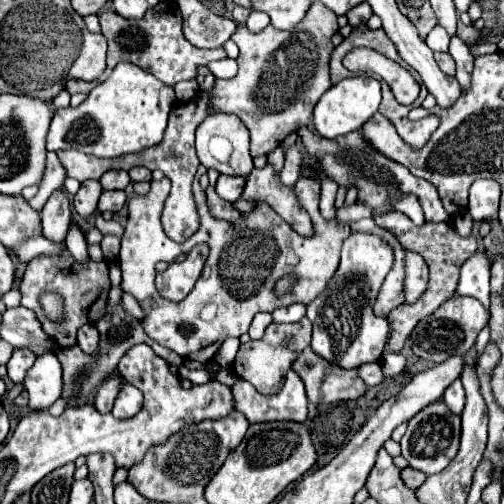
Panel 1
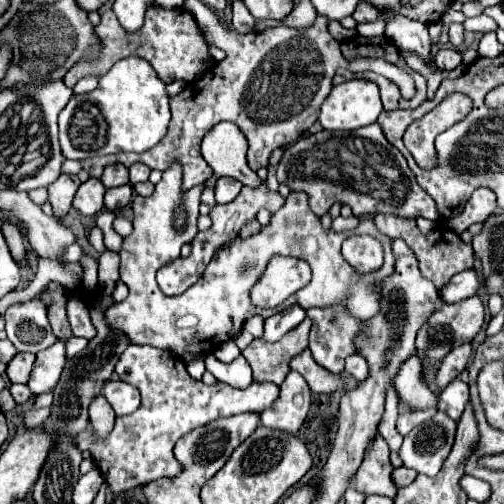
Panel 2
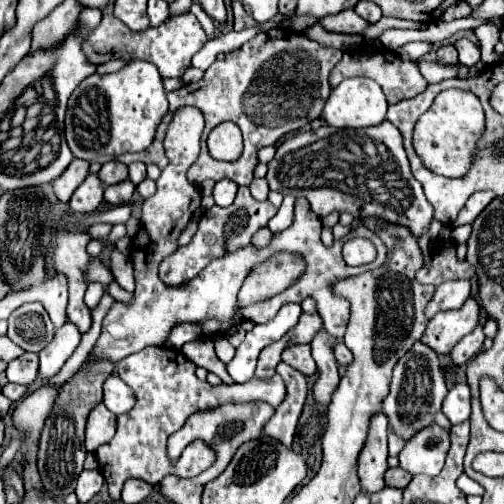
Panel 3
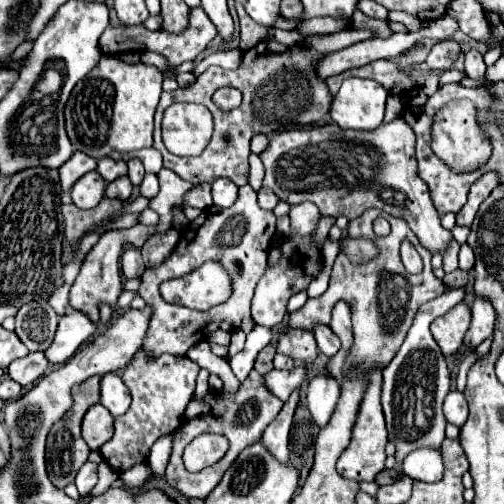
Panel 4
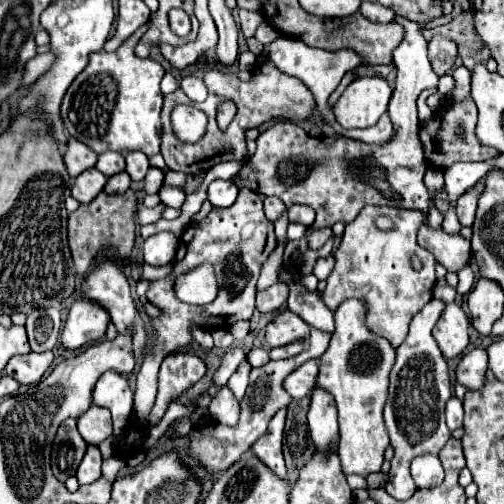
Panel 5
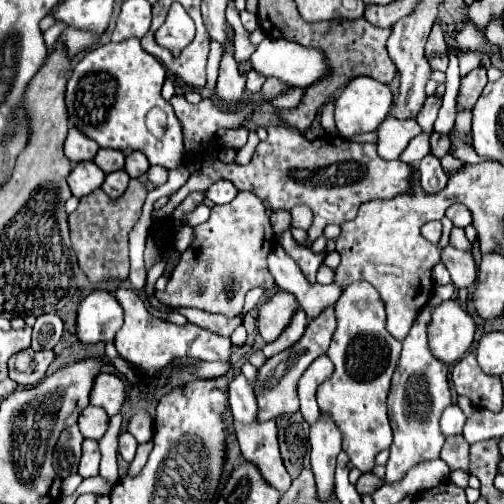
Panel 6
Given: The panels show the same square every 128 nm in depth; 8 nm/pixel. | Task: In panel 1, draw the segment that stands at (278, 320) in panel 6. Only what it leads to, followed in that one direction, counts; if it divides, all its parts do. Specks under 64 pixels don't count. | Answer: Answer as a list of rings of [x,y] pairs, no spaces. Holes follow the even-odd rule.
[[[304,348],[292,368],[302,378],[308,400],[316,404],[356,400],[366,392],[366,384],[356,370],[344,370],[338,364],[330,364],[316,356],[312,348]]]

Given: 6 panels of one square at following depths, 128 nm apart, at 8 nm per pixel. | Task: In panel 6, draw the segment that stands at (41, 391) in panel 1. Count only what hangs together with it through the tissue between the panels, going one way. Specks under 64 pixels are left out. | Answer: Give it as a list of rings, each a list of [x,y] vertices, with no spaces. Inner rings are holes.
[[[96,290],[80,302],[76,316],[76,336],[82,344],[114,340],[120,326],[122,308],[110,292]]]

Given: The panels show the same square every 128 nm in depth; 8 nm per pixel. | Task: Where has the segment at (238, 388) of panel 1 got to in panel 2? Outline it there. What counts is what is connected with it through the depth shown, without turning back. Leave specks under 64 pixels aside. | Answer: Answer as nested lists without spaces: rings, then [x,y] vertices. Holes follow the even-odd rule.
[[[290,370],[284,384],[280,386],[280,396],[272,406],[260,412],[260,424],[266,428],[286,430],[296,434],[304,424],[310,410],[310,388],[306,380]]]

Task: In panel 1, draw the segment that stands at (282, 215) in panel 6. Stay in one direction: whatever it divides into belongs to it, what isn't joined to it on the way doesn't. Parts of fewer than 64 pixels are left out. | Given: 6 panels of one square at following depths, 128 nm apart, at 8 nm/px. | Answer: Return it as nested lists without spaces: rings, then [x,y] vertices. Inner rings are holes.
[[[210,112],[198,126],[196,130],[196,152],[200,162],[206,168],[214,168],[220,174],[228,176],[248,176],[254,168],[252,156],[248,150],[250,138],[248,138],[248,128],[242,124],[238,116],[224,114],[224,112]]]

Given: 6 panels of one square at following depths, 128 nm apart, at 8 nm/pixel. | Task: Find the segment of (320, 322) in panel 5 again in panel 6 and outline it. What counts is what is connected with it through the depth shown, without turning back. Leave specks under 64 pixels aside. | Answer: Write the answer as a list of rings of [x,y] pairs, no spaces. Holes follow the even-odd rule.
[[[276,246],[270,252],[268,268],[270,268],[270,274],[274,276],[276,284],[280,286],[280,290],[292,292],[298,306],[306,312],[308,318],[320,316],[320,312],[324,312],[324,308],[334,306],[336,300],[340,298],[340,286],[336,286],[336,284],[322,286],[318,282],[310,282],[302,274],[302,270],[296,266],[296,262],[280,246]]]

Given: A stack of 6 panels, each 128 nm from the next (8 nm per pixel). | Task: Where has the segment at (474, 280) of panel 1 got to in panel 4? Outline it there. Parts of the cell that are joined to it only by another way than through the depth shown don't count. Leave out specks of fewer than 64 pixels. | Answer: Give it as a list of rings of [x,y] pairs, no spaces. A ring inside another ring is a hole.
[[[450,288],[442,296],[422,304],[414,318],[414,324],[394,356],[394,360],[384,368],[382,384],[382,408],[386,416],[388,440],[396,444],[396,462],[400,464],[404,456],[422,446],[438,448],[442,444],[446,418],[442,414],[442,402],[450,392],[450,372],[446,360],[430,334],[430,324],[434,318],[446,314],[452,306],[464,300],[464,288]]]

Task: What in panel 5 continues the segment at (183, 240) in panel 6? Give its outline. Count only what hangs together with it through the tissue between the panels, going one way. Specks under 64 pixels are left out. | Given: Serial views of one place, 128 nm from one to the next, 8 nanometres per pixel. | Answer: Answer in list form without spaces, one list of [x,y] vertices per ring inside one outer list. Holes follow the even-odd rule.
[[[173,262],[166,265],[165,267],[152,267],[148,264],[144,264],[143,273],[141,279],[144,280],[158,280],[160,278],[164,278],[170,274],[173,268]]]

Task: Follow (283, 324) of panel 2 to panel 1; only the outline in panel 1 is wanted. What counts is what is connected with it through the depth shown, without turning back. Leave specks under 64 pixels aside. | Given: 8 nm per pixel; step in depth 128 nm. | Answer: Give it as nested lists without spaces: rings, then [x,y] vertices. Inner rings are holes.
[[[290,304],[284,308],[276,308],[276,312],[272,312],[274,322],[298,322],[300,318],[306,316],[306,306],[304,304]]]

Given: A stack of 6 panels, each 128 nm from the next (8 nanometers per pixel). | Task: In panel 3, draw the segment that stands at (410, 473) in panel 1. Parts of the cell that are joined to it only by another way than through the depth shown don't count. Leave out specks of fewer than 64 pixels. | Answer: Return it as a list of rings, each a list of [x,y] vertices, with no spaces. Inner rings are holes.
[[[388,468],[386,470],[386,486],[392,488],[406,488],[412,480],[410,472],[404,472],[402,468]]]

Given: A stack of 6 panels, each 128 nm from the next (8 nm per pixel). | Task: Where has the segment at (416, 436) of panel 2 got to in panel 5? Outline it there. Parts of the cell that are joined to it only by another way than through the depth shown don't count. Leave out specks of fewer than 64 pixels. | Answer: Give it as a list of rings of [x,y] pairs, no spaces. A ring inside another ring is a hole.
[[[434,454],[416,456],[410,464],[410,472],[418,488],[434,488],[444,480],[444,468],[440,464],[440,458]]]

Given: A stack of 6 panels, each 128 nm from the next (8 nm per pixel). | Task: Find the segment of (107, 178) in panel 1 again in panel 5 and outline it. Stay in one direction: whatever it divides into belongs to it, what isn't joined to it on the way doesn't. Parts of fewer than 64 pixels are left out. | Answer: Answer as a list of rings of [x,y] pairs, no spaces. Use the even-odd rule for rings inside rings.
[[[104,152],[98,156],[98,162],[96,162],[96,168],[106,176],[114,176],[114,174],[120,174],[124,170],[124,156],[120,152]]]

